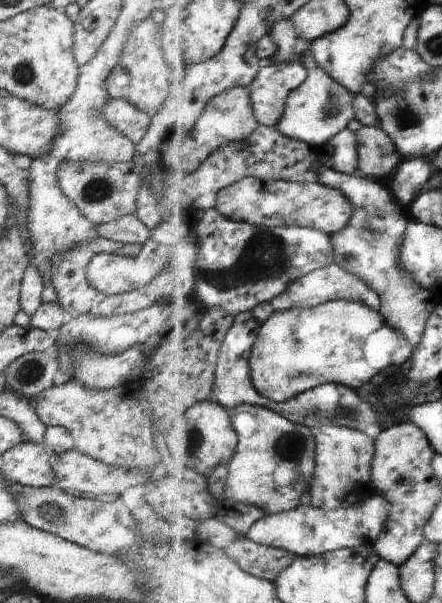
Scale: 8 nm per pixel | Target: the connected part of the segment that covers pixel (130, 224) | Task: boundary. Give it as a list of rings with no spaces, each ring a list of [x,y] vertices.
[[[135,214],[95,225],[95,229],[99,236],[124,244],[142,244],[152,236],[150,230],[135,217]]]

